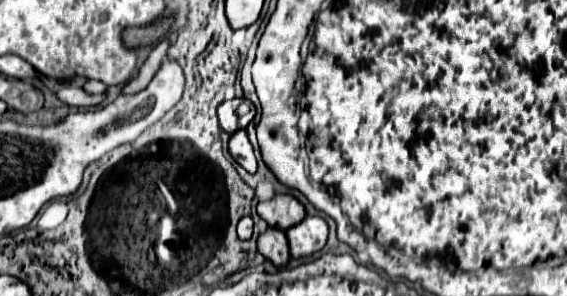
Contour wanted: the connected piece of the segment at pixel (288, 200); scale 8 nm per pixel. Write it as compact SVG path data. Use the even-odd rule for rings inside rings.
M275 195L269 201L257 203L257 213L269 227L279 227L287 231L305 217L305 207L293 195Z

